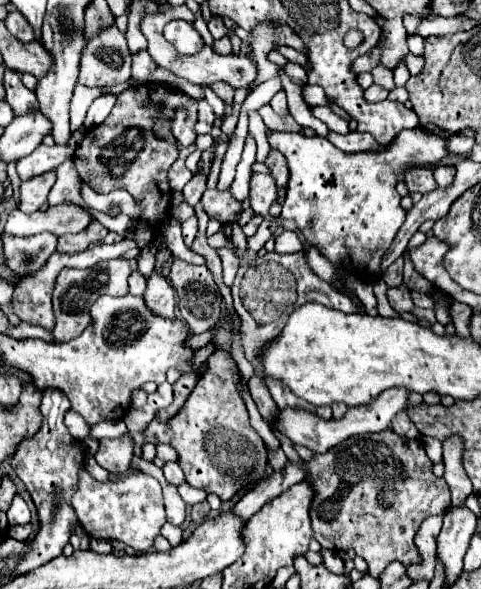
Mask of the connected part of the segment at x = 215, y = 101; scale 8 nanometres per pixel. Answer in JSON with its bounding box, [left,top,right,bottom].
[202,84,224,118]

